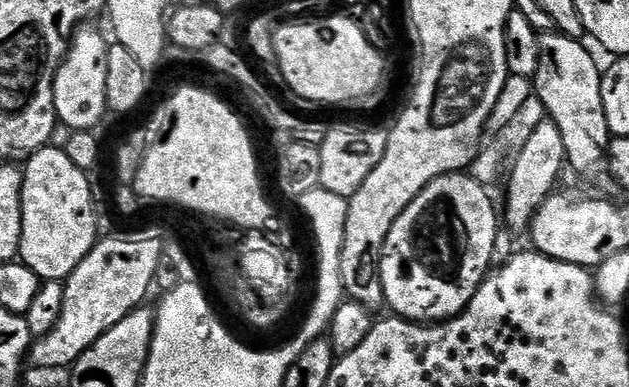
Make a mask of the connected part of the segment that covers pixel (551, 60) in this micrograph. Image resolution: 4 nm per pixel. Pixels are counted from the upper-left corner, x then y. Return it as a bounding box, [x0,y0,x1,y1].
[533,32,612,174]

